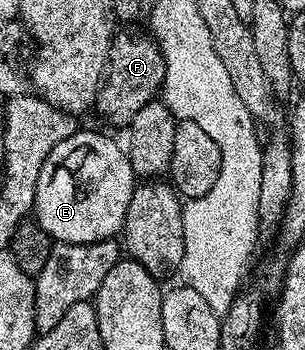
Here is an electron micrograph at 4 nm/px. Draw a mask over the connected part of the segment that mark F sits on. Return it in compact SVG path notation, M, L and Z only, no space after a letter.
M120 30L113 34L104 82L96 94L95 110L100 110L100 115L106 122L121 129L131 124L134 113L138 113L142 105L153 102L161 94L164 85L166 65L160 47L155 39L144 35L139 35L136 31Z

